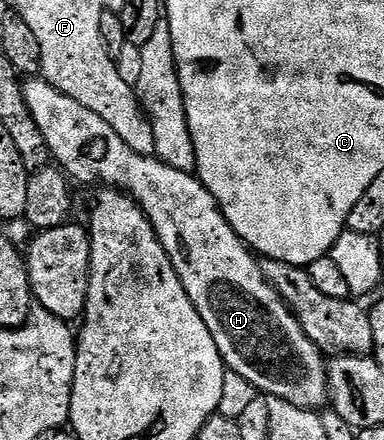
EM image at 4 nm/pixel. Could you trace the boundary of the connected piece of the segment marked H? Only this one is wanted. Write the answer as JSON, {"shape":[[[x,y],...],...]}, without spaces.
{"shape":[[[29,78],[24,81],[24,85],[27,110],[31,110],[31,118],[35,118],[39,125],[56,167],[78,185],[112,186],[118,192],[124,192],[141,207],[143,214],[147,214],[179,274],[179,282],[183,282],[183,290],[187,290],[187,298],[191,298],[195,310],[199,310],[199,318],[203,318],[207,330],[211,330],[211,338],[215,338],[215,346],[219,346],[219,354],[226,369],[245,378],[258,393],[266,397],[275,396],[303,408],[324,409],[330,403],[326,353],[321,352],[319,346],[311,342],[311,338],[307,338],[303,326],[299,326],[285,300],[265,281],[258,257],[242,242],[239,234],[231,230],[215,198],[196,175],[175,170],[175,166],[167,166],[156,155],[139,154],[139,150],[115,134],[115,130],[111,130],[111,126],[107,126],[107,122],[103,122],[95,110],[87,110],[87,106],[55,90],[55,86],[48,84],[45,79]]]}

